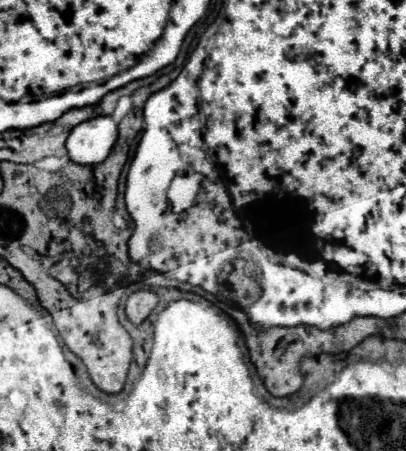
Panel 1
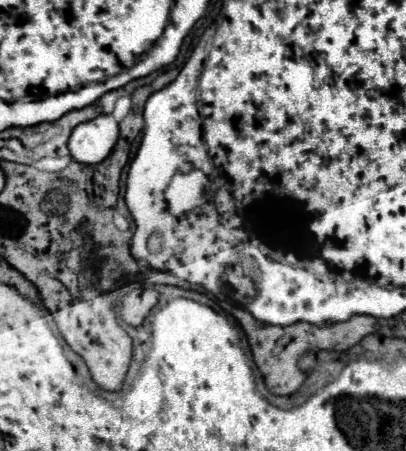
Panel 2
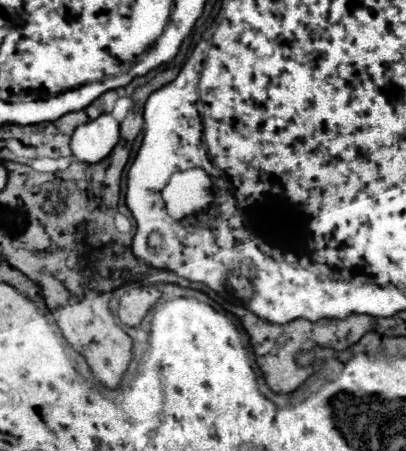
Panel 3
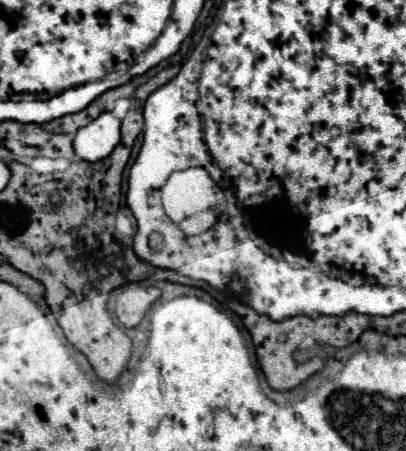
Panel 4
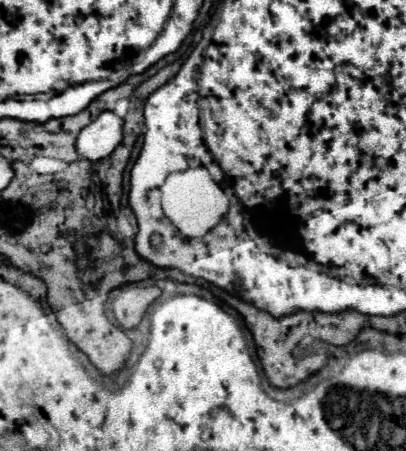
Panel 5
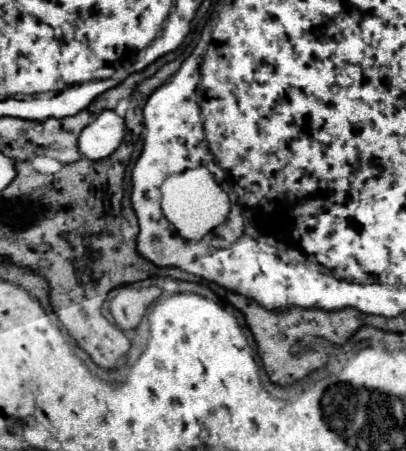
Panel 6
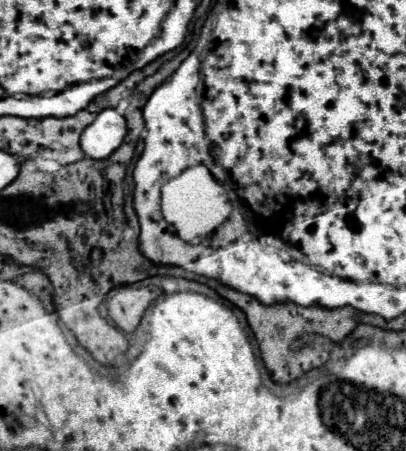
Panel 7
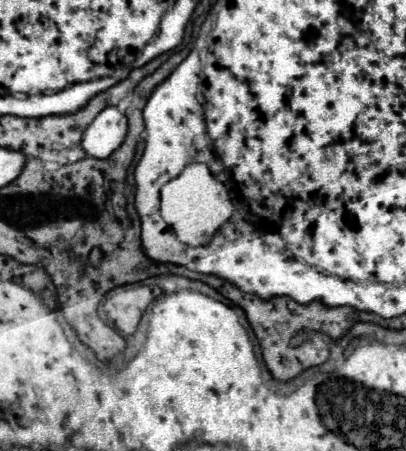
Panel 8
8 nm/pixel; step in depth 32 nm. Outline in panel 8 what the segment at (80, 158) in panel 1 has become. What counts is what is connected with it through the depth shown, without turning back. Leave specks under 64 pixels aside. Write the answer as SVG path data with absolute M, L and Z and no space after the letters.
M104 108L82 136L82 148L92 158L108 158L126 138L128 120L116 108Z

